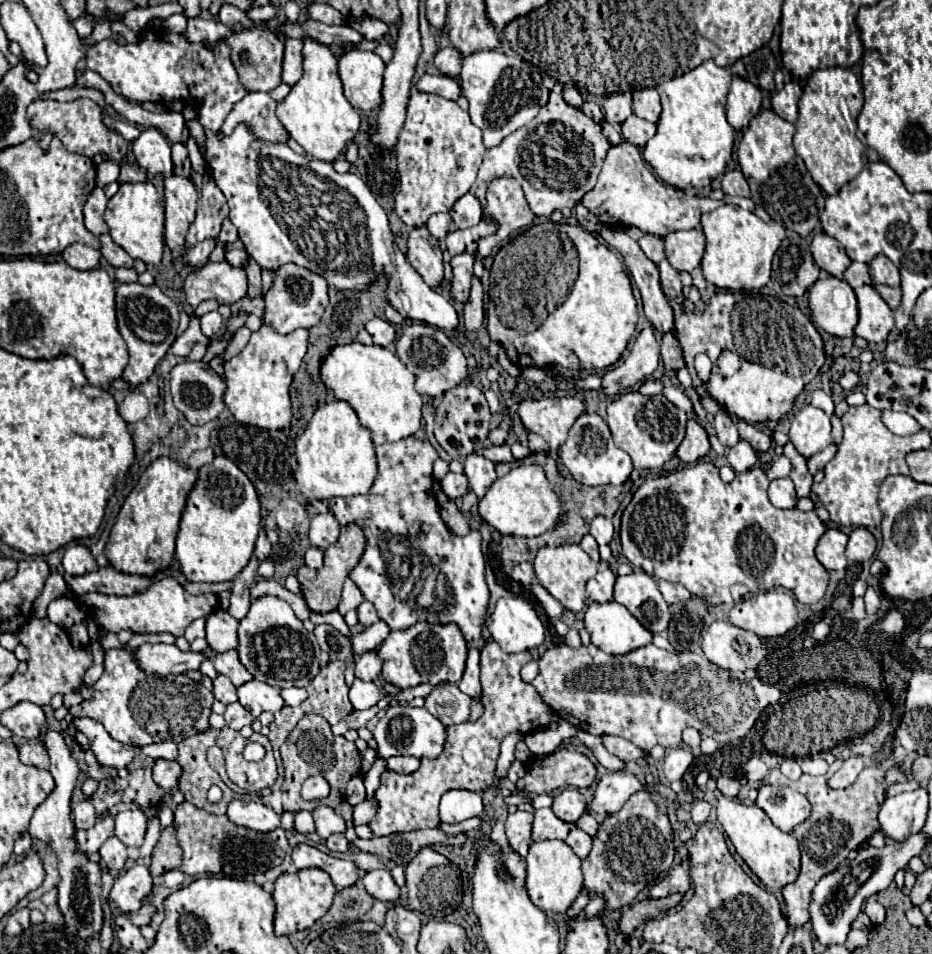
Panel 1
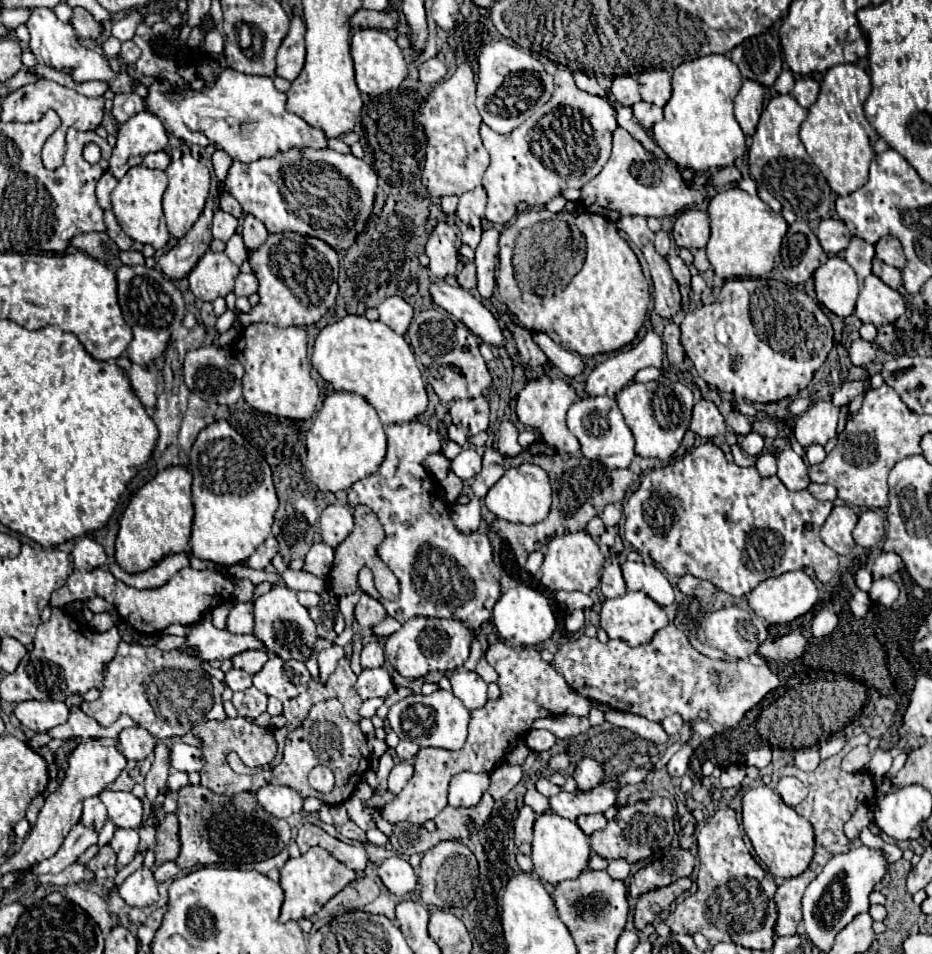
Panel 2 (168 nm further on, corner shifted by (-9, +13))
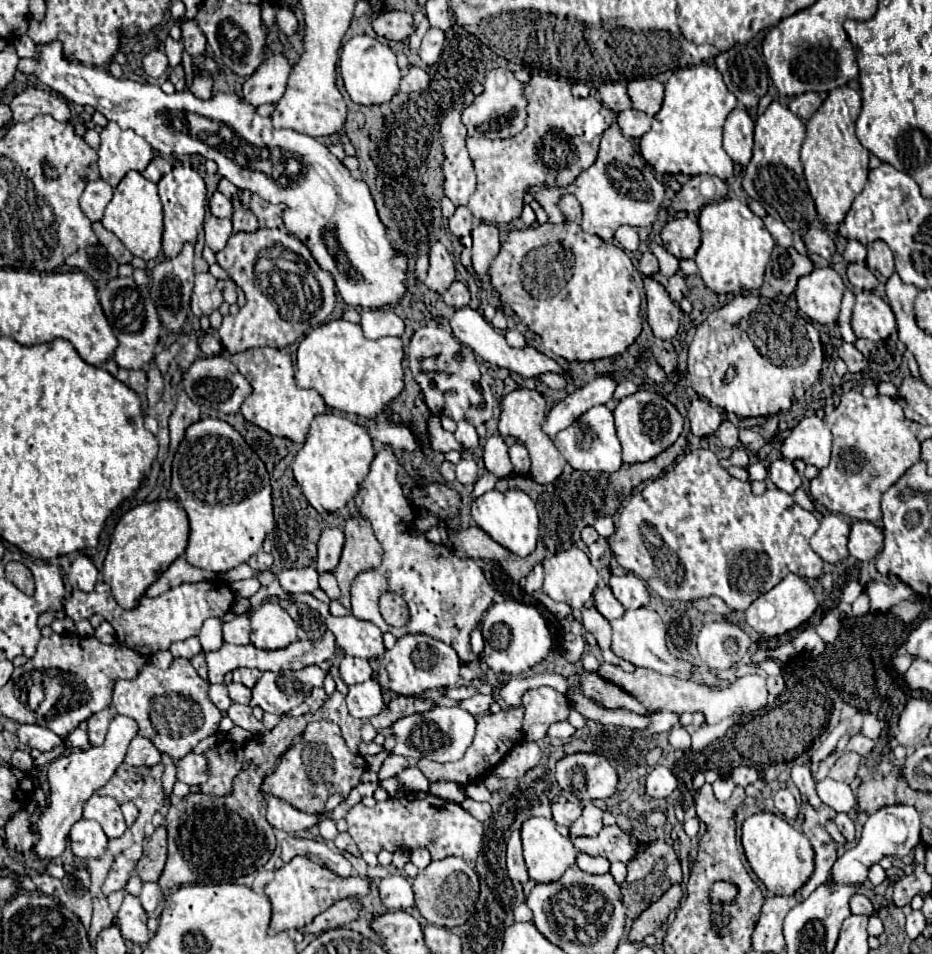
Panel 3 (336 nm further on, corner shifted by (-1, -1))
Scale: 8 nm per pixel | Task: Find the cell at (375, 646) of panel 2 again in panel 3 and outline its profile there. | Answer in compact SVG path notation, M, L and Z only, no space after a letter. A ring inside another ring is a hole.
M344 656L340 662L340 676L342 680L350 686L350 684L360 684L372 678L372 668L370 662L366 662L364 658L350 658Z

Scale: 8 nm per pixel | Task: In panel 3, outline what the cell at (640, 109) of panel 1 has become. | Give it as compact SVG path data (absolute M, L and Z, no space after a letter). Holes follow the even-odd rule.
M638 78L628 84L628 96L632 100L632 108L654 118L662 108L664 86L654 78Z

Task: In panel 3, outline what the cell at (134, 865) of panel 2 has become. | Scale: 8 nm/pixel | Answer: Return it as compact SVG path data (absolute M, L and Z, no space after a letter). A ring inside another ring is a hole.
M168 764L168 766L166 766L166 770L164 770L164 778L162 778L162 786L164 786L166 802L168 802L168 794L172 792L174 782L176 782L176 770L174 770L174 764Z

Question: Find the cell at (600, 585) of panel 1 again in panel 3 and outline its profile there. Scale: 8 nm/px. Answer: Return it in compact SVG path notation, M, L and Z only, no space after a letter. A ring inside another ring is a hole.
M600 586L594 590L594 602L596 602L596 610L606 620L614 620L614 618L620 618L624 614L624 606L614 598L614 594L608 586Z

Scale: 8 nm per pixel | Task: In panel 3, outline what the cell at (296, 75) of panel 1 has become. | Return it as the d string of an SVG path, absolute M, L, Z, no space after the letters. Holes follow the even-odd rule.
M274 52L266 62L244 82L242 96L252 106L266 102L278 102L286 92L290 76L290 60L282 52Z

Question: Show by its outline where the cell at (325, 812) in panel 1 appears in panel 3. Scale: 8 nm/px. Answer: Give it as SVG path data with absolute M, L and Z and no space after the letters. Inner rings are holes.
M410 792L400 800L388 798L386 802L378 802L376 808L366 808L364 804L356 804L346 814L348 834L354 838L356 846L366 852L380 852L382 848L410 850L414 846L426 846L432 854L432 860L442 860L446 856L460 856L466 862L476 860L482 842L482 822L462 810L460 804L446 802L430 792Z

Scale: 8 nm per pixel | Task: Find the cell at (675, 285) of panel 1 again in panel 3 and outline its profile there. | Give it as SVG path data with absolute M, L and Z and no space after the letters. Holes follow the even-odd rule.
M674 274L668 278L668 286L666 286L670 298L674 302L680 302L684 298L684 292L686 292L686 284L684 284L684 276L682 274Z

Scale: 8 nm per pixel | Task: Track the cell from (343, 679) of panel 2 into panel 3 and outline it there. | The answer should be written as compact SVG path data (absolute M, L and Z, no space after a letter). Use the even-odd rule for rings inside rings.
M334 690L332 696L322 704L316 714L304 716L288 716L280 718L280 724L272 728L268 734L256 734L244 746L246 758L252 762L248 770L242 770L234 778L232 796L214 798L208 794L188 794L184 798L172 800L170 810L166 814L166 830L168 830L168 862L158 880L158 886L172 888L180 884L218 884L218 882L234 882L240 876L252 874L262 868L276 848L274 828L266 822L266 800L260 792L260 784L264 776L274 770L278 758L292 746L292 742L304 732L310 720L324 718L330 722L338 722L342 728L342 736L346 746L352 752L358 752L360 744L360 728L362 720L352 718L346 710L344 694Z

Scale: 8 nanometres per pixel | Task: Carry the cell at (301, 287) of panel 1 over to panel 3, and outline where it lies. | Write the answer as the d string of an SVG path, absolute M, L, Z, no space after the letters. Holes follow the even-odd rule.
M260 228L254 234L232 234L216 256L218 264L246 294L246 306L236 316L226 316L220 326L222 346L230 354L258 346L284 348L286 336L288 342L294 342L296 336L324 324L334 310L334 278L314 262L306 244L286 230Z

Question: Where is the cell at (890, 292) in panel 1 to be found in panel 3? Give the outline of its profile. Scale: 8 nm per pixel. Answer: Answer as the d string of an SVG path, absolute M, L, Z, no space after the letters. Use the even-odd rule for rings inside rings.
M850 264L848 266L848 278L850 278L850 284L854 288L862 288L862 290L876 290L878 288L878 280L868 270L866 264Z

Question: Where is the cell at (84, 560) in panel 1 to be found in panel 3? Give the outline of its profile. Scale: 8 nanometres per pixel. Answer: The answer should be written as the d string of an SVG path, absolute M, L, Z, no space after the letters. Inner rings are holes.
M84 554L76 556L70 566L70 572L68 572L70 584L80 588L82 592L90 592L90 590L94 590L96 578L98 578L98 570L96 570L94 562Z

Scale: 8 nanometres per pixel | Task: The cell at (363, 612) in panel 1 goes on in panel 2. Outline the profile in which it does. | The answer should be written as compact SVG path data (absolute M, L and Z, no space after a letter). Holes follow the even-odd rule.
M360 594L360 600L354 606L354 618L356 618L356 622L360 624L362 630L372 630L374 626L378 626L386 618L386 610L372 596Z

